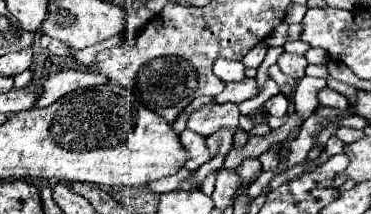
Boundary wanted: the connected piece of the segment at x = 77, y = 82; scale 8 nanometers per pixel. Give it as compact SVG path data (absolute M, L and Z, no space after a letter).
M63 70L49 76L43 84L43 96L39 98L37 106L45 108L51 106L61 96L77 90L77 88L93 88L99 84L107 84L107 76L101 72L83 72L83 70Z

